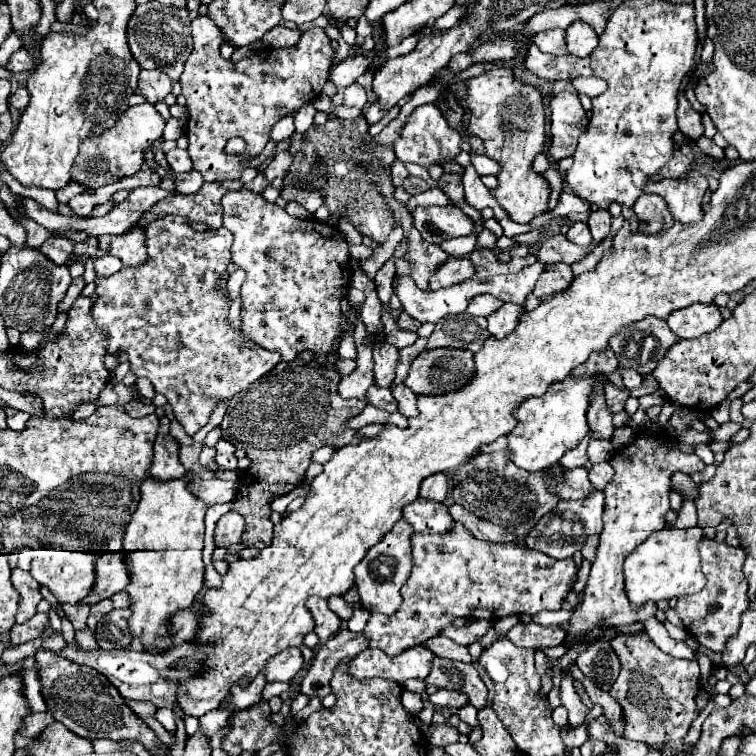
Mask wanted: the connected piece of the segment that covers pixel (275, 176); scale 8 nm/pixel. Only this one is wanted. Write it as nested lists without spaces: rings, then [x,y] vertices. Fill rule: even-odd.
[[[283,151],[283,153],[279,153],[271,163],[269,163],[269,167],[265,169],[265,179],[269,181],[269,185],[273,185],[275,189],[281,189],[283,187],[283,177],[285,177],[285,171],[289,169],[289,165],[291,165],[291,153],[287,153],[287,151]]]

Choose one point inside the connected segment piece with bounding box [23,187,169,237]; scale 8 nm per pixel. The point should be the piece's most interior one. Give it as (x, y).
(124, 217)

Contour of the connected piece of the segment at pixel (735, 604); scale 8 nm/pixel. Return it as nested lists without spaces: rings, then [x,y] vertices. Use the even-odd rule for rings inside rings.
[[[701,539],[699,541],[699,557],[701,557],[701,571],[707,577],[707,585],[701,593],[691,597],[681,597],[677,601],[677,615],[683,621],[685,629],[699,641],[699,645],[721,653],[725,649],[727,637],[733,637],[739,631],[741,615],[749,607],[747,597],[747,579],[743,575],[743,561],[745,551],[741,547],[731,547],[727,543],[719,543],[715,539]]]

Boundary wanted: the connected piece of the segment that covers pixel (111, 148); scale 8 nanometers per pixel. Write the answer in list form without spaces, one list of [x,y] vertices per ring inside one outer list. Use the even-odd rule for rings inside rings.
[[[151,103],[127,107],[111,129],[105,129],[101,135],[89,135],[87,139],[81,141],[79,155],[75,157],[75,163],[71,167],[71,181],[95,193],[103,185],[115,183],[123,177],[137,173],[145,161],[143,149],[163,135],[163,127],[165,121],[161,119],[161,115],[155,111]]]

